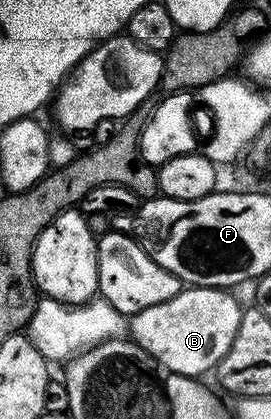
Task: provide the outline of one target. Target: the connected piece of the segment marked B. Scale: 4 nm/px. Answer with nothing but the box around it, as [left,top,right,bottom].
[132,286,242,377]

